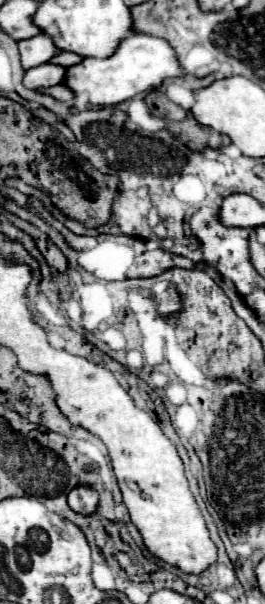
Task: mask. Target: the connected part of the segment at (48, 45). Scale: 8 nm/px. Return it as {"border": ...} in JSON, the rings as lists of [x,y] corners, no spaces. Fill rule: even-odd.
{"border":[[[44,33],[20,41],[18,47],[20,47],[20,59],[24,69],[32,69],[36,65],[48,63],[52,57],[62,53],[62,49],[56,49],[56,43]]]}

